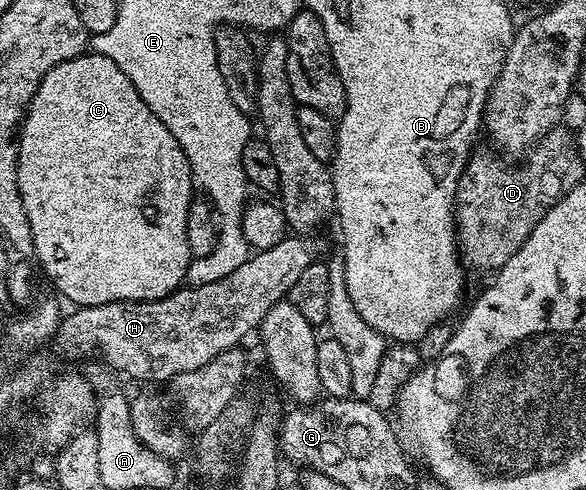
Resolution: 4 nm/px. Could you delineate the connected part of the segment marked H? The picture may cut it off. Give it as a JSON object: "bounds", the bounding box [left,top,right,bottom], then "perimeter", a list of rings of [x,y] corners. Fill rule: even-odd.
{"bounds":[52,235,317,382],"perimeter":[[[288,235],[274,247],[261,249],[249,256],[241,268],[227,277],[207,285],[176,288],[164,298],[148,302],[107,302],[106,305],[79,307],[61,318],[52,346],[62,355],[74,357],[86,354],[91,347],[99,349],[105,361],[114,369],[136,381],[169,382],[174,376],[201,368],[226,349],[237,347],[250,332],[255,332],[262,317],[276,303],[283,302],[308,265],[317,260],[316,247],[306,235]]]}

